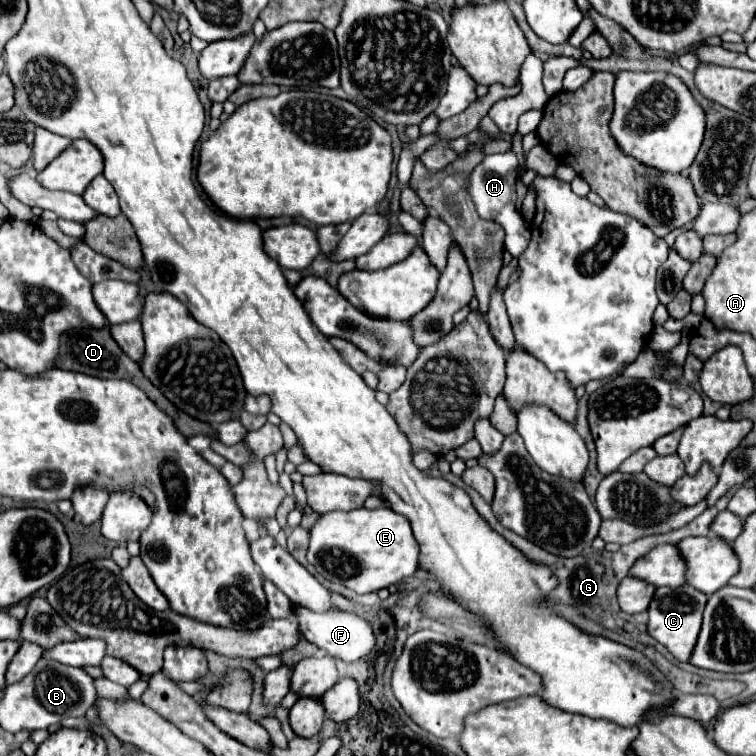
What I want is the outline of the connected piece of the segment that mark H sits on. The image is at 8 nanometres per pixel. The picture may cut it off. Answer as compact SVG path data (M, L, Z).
M513 152L507 154L491 154L487 156L471 174L471 186L473 186L473 200L475 208L481 218L489 218L499 222L505 228L507 236L507 250L513 258L517 258L529 242L529 226L521 218L517 210L517 194L515 194L515 180L517 180L517 156Z

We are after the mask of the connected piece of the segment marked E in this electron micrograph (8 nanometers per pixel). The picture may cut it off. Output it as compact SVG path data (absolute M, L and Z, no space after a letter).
M387 506L375 510L355 508L349 512L333 510L319 516L309 530L307 560L325 580L343 584L357 594L367 594L411 576L419 564L419 544L409 520Z

